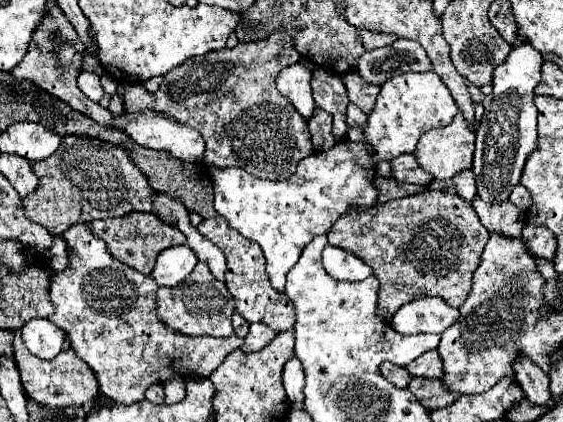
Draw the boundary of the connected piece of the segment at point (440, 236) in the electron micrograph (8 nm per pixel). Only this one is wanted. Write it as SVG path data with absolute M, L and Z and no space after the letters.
M429 188L415 196L405 196L387 204L375 204L373 208L353 206L331 226L327 238L333 246L355 254L373 268L373 274L381 282L377 316L389 322L403 304L425 296L439 296L449 306L461 308L471 290L473 272L479 266L479 256L489 240L489 232L483 228L483 224L479 224L479 216L475 216L475 210L469 202L457 194Z

